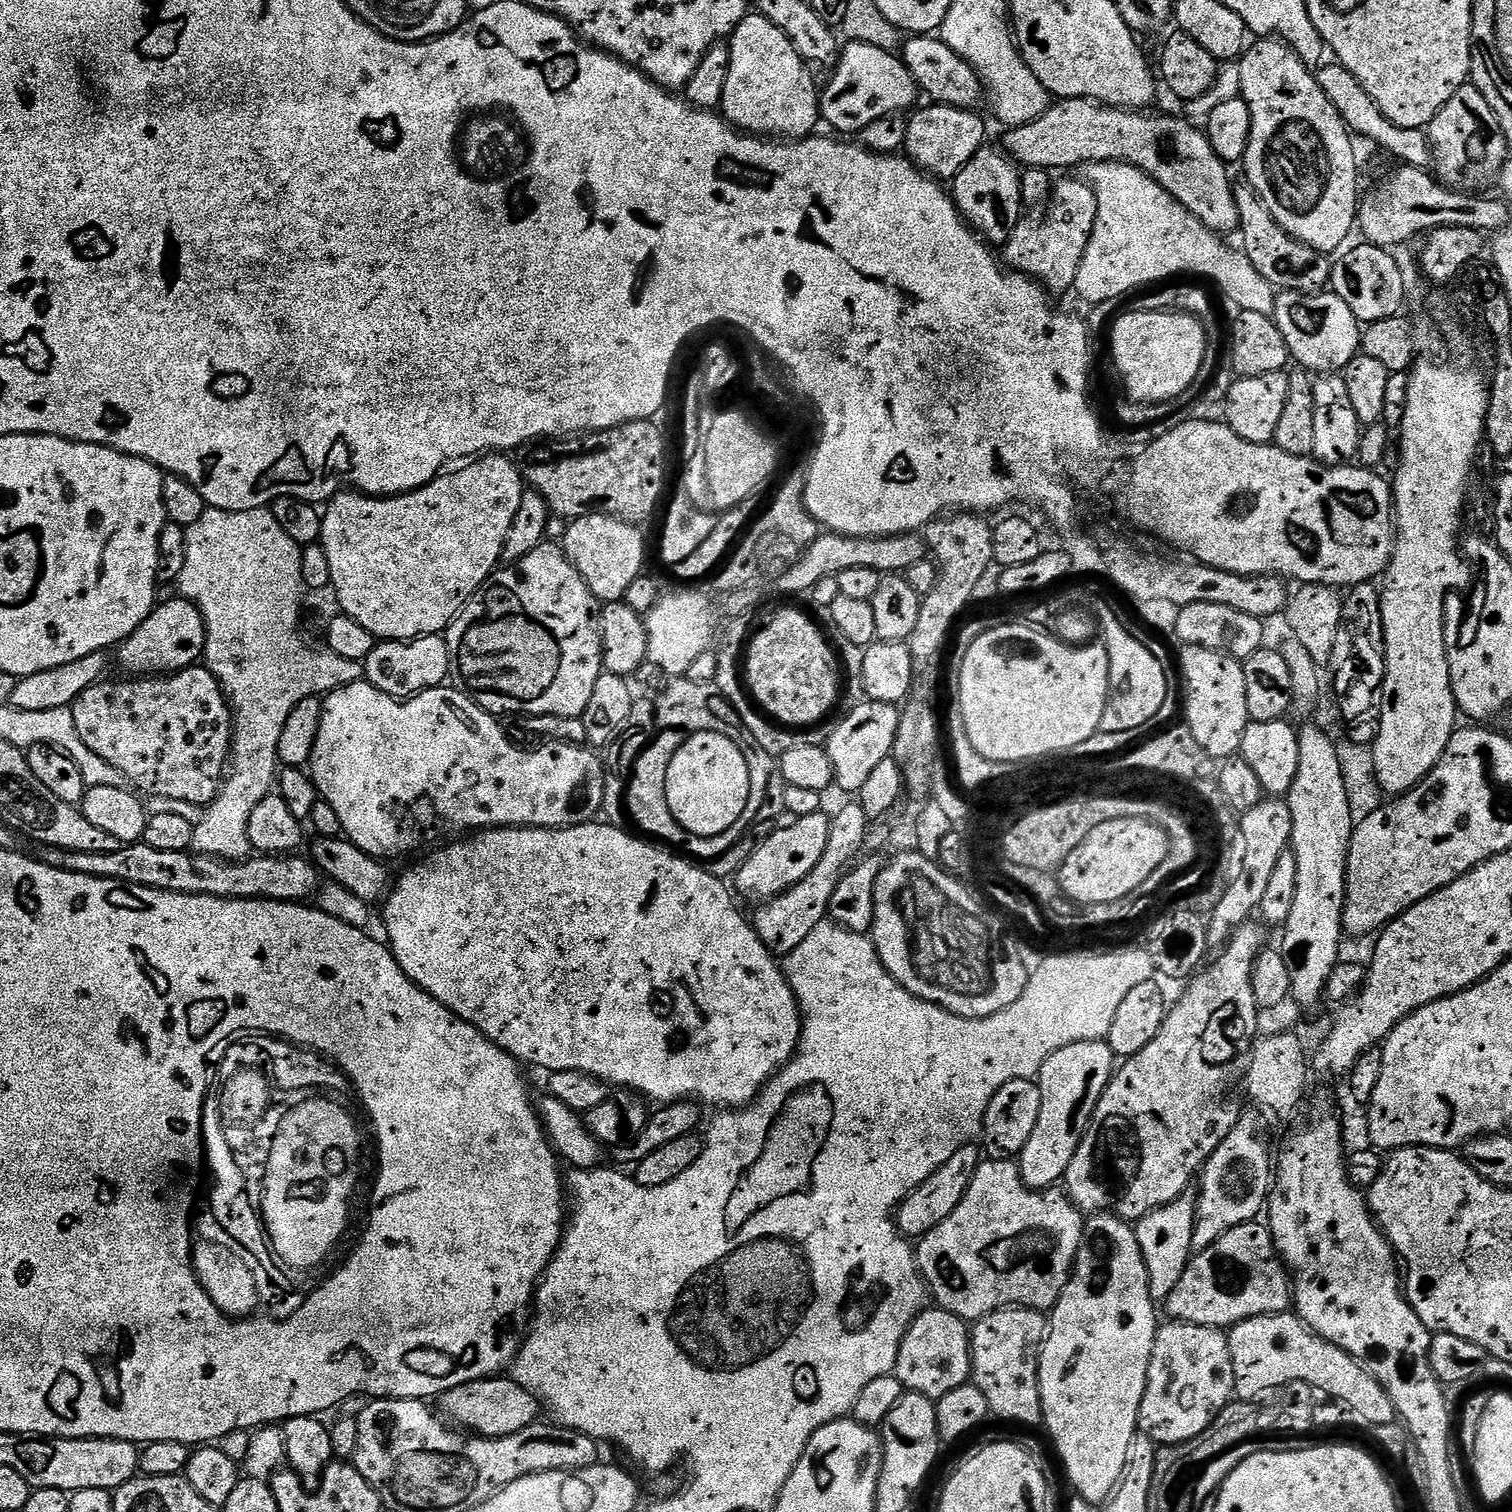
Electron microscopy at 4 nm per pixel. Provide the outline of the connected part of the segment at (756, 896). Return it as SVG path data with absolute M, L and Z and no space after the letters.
M821 810L814 814L795 817L788 822L792 824L786 825L785 828L784 825L777 827L776 832L770 834L770 838L759 841L750 854L746 866L742 866L742 870L736 872L735 891L737 893L740 891L748 900L767 902L790 890L798 882L802 882L802 878L806 878L806 874L810 874L814 866L818 866L822 854L826 854L832 825L829 813L826 812Z

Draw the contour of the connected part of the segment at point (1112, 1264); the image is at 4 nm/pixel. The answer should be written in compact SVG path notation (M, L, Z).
M1093 1212L1084 1221L1084 1240L1076 1255L1076 1262L1072 1275L1068 1277L1068 1285L1062 1290L1056 1307L1051 1309L1050 1323L1044 1338L1044 1347L1040 1350L1040 1401L1044 1411L1043 1427L1048 1427L1052 1435L1052 1444L1064 1463L1064 1472L1070 1483L1076 1487L1075 1495L1093 1506L1103 1505L1116 1490L1116 1485L1124 1479L1124 1470L1128 1466L1128 1452L1132 1448L1132 1439L1138 1434L1140 1407L1146 1390L1146 1378L1150 1370L1150 1354L1154 1350L1154 1338L1158 1327L1156 1308L1150 1286L1148 1285L1148 1271L1146 1262L1142 1258L1142 1250L1138 1246L1135 1227L1129 1221L1112 1212Z

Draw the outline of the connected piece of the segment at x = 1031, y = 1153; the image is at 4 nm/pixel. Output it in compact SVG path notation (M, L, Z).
M1107 1039L1062 1046L1062 1050L1044 1060L1038 1077L1042 1111L1038 1113L1038 1123L1034 1126L1034 1134L1030 1134L1030 1142L1026 1142L1018 1157L1026 1187L1047 1190L1063 1181L1092 1121L1094 1110L1106 1086L1112 1081L1113 1071L1114 1057Z

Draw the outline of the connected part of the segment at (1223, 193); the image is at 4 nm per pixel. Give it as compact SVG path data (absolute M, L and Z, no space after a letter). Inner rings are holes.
M1073 98L1053 103L1042 115L1030 124L1012 126L1007 129L1002 148L1017 165L1025 169L1042 168L1076 168L1097 164L1103 160L1117 160L1123 164L1133 164L1142 170L1154 182L1161 184L1177 202L1194 218L1201 220L1205 226L1217 234L1235 233L1240 227L1238 222L1238 206L1234 183L1228 177L1229 165L1224 163L1218 154L1214 154L1214 146L1210 146L1207 135L1200 132L1187 119L1179 120L1176 116L1147 116L1144 110L1127 108L1110 108L1097 104L1087 98Z

